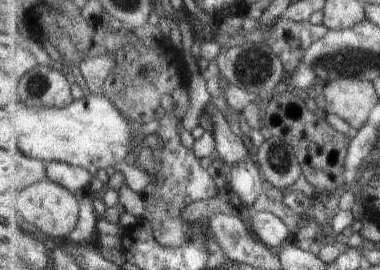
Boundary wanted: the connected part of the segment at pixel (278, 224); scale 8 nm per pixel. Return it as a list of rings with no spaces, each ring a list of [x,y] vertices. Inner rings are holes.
[[[256,212],[252,217],[254,231],[272,249],[280,250],[290,239],[292,231],[282,217],[273,212]]]

